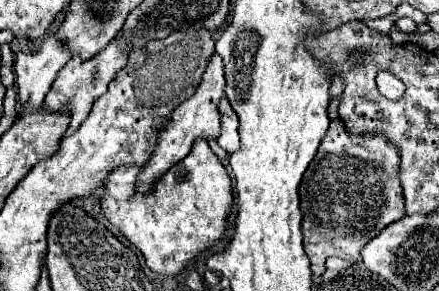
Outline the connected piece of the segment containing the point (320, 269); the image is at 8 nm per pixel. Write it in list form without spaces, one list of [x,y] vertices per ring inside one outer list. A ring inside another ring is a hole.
[[[332,120],[330,128],[320,142],[320,148],[304,172],[300,182],[300,210],[302,210],[302,234],[304,250],[312,264],[312,274],[324,274],[326,258],[338,256],[346,262],[360,262],[360,248],[378,234],[384,226],[404,216],[404,198],[398,178],[400,154],[382,134],[354,136],[348,134],[340,120]]]

